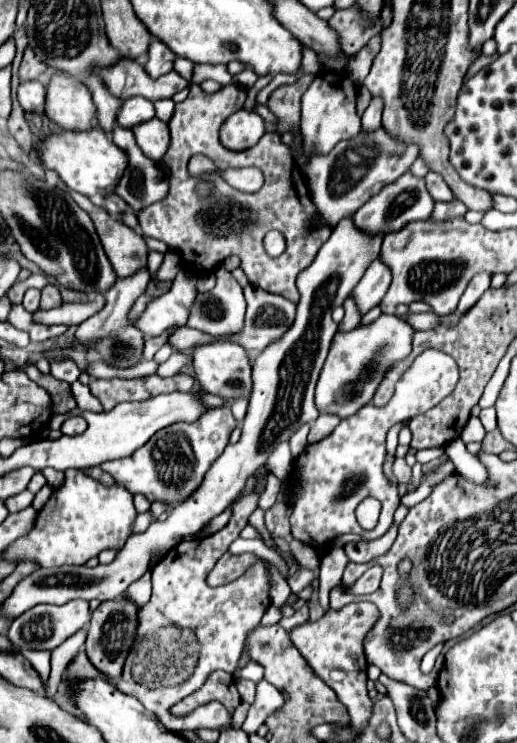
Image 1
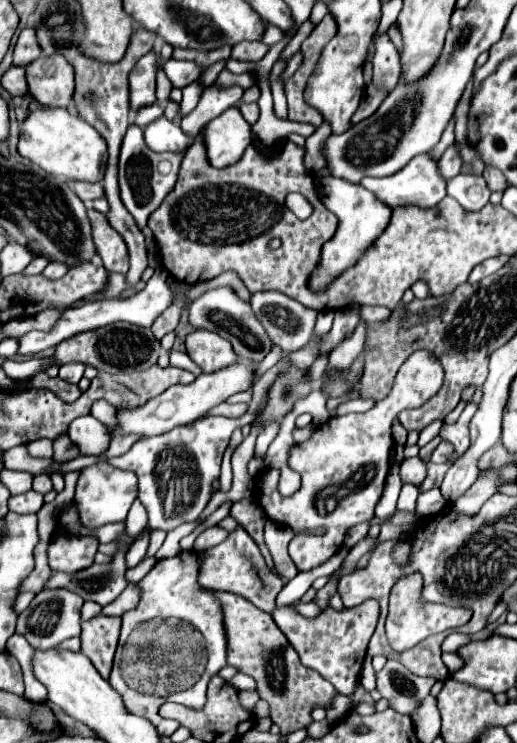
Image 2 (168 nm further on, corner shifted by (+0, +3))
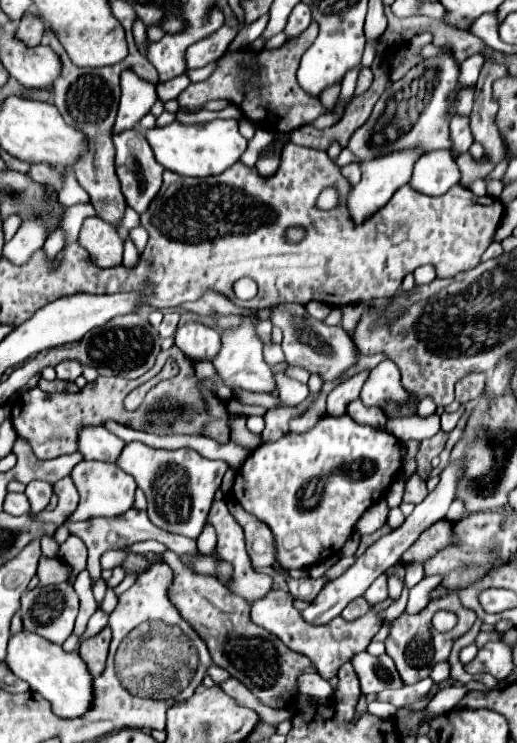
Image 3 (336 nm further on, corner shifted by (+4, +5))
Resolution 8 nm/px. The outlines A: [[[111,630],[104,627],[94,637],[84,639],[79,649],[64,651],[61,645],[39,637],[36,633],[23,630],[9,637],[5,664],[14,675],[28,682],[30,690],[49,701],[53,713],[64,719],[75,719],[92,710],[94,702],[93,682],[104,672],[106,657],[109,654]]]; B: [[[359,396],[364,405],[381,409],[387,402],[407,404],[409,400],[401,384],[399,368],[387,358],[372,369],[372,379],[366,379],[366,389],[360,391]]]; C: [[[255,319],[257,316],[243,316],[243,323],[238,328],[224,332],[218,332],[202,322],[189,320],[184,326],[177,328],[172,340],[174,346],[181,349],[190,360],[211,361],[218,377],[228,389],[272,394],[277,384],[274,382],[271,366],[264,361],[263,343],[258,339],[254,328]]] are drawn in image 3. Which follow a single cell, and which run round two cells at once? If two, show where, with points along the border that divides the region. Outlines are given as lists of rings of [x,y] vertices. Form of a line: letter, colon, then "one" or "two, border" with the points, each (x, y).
A: two, border (77, 650), (76, 652), (85, 662), (93, 678)
B: one
C: two, border (221, 332), (220, 348), (213, 361)

